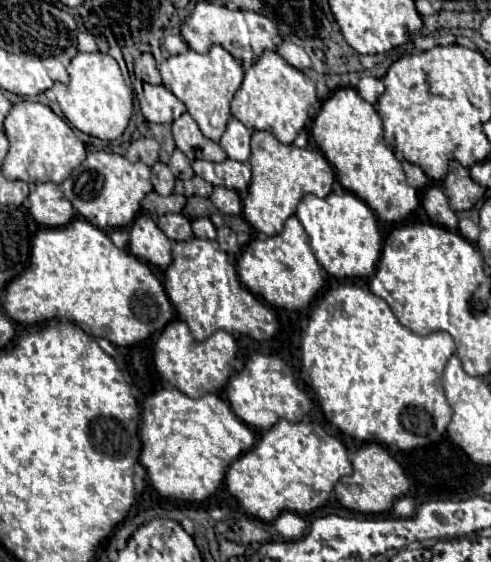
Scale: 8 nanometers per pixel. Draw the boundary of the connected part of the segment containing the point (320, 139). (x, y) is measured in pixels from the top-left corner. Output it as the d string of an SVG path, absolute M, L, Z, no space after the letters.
M354 88L336 90L336 94L322 104L312 126L312 136L320 152L334 166L340 184L368 202L382 222L402 222L420 206L420 196L406 182L400 160L384 144L382 120L376 108L364 102Z

